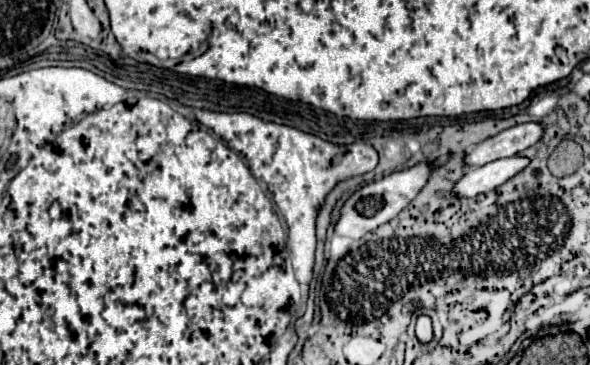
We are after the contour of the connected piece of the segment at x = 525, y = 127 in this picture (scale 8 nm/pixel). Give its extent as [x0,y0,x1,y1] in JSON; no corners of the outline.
[466,122,544,166]

